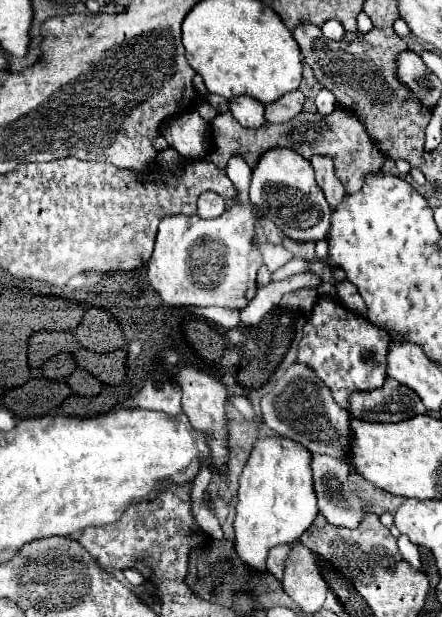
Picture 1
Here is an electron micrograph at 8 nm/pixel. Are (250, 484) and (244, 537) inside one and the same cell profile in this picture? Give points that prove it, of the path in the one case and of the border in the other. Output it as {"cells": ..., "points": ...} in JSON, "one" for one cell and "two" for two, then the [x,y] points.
{"cells":"one","points":[[253,511]]}

